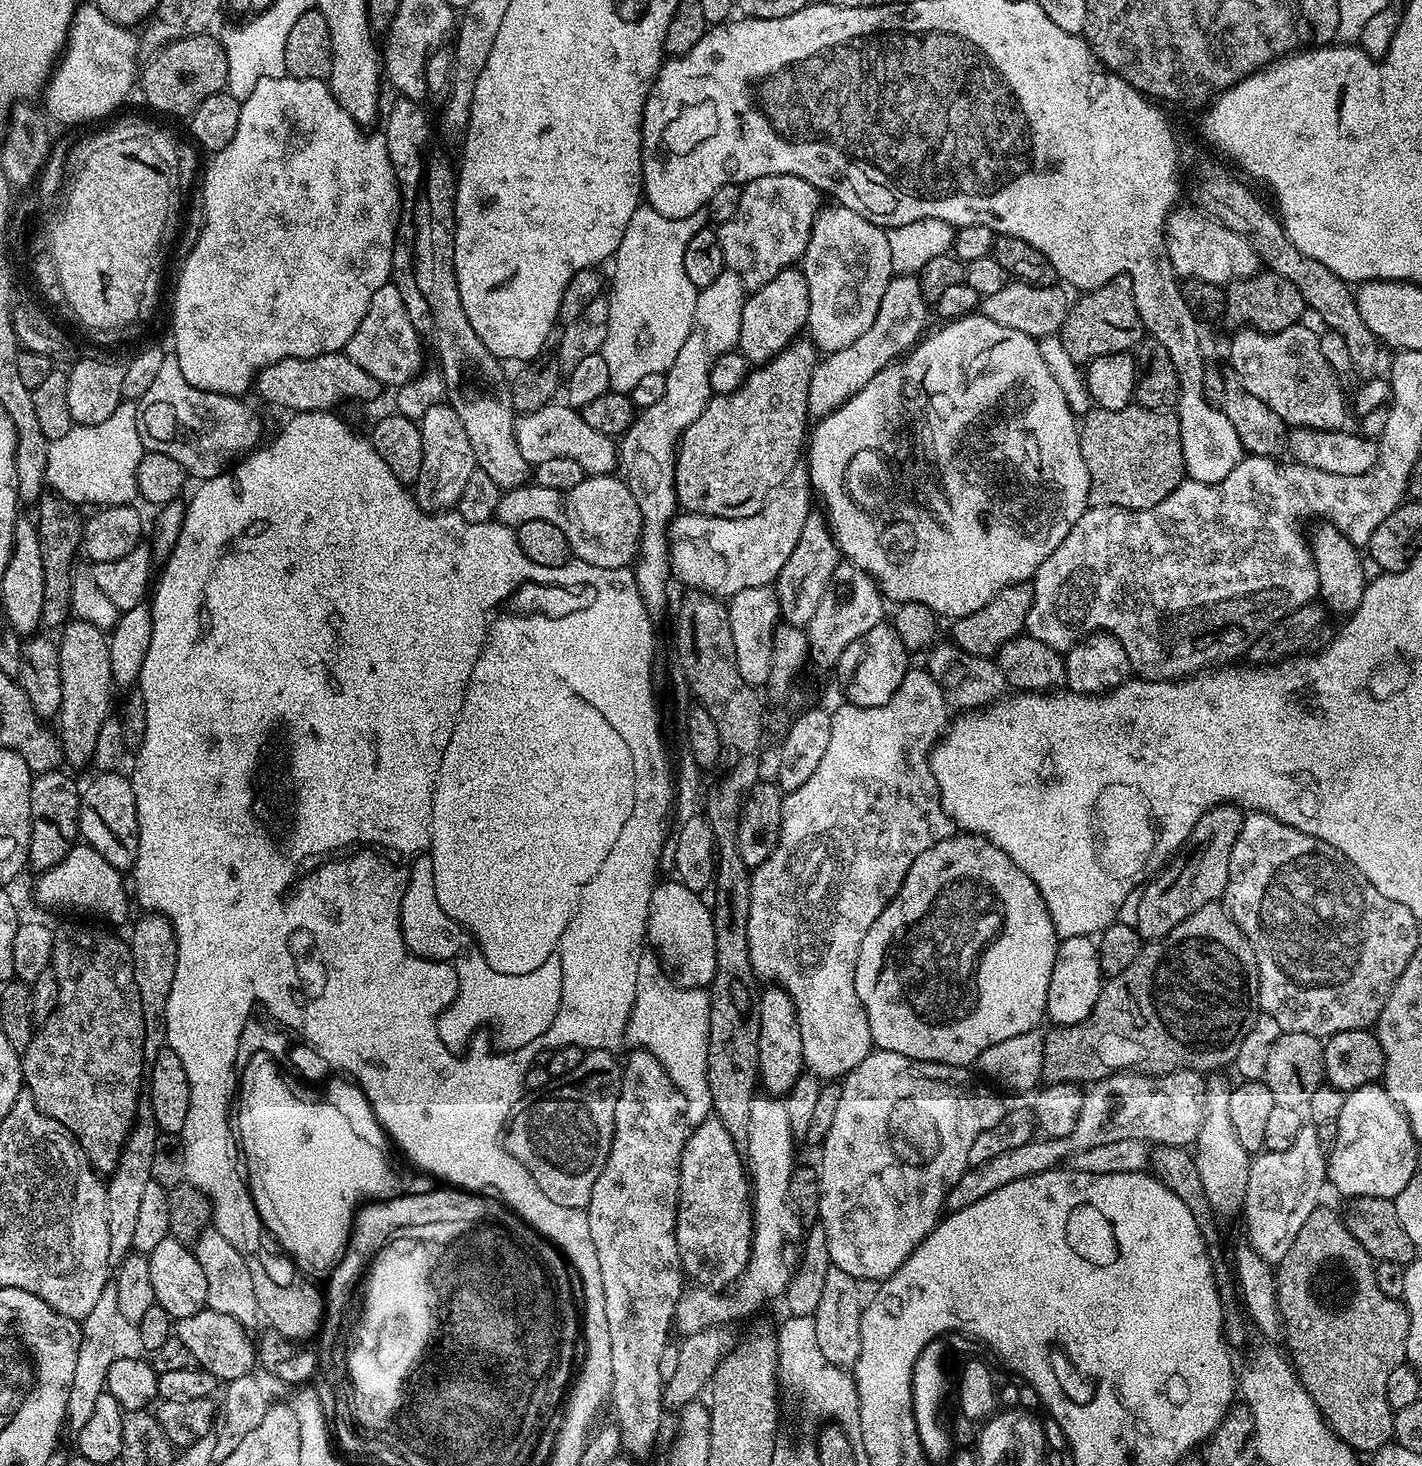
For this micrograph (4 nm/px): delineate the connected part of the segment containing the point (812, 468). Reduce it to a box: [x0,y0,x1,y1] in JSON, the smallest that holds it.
[806,314,1090,618]

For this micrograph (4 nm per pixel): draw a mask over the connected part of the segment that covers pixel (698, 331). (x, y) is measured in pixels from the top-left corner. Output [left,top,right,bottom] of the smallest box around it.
[618,271,746,614]

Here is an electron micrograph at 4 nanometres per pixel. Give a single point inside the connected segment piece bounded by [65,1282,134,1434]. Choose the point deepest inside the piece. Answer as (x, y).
(104, 1335)

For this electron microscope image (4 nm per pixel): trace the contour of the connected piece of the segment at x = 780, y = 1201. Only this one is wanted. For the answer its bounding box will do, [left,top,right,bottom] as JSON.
[675,1094,805,1336]

